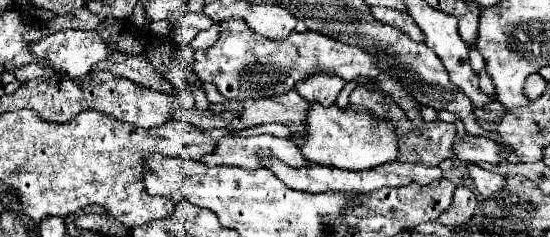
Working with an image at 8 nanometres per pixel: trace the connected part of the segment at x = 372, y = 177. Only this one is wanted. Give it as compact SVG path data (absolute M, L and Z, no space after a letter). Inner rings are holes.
M259 151L261 157L261 165L269 167L287 187L295 187L299 191L311 191L311 193L323 193L323 191L341 191L341 193L369 193L369 191L377 191L383 187L405 187L407 183L415 181L419 185L429 185L433 181L439 181L443 177L443 171L439 167L425 167L421 163L385 163L367 171L345 171L345 169L337 169L337 167L323 167L323 165L311 165L311 167L299 167L293 169L281 161L271 161L269 159L269 151Z

